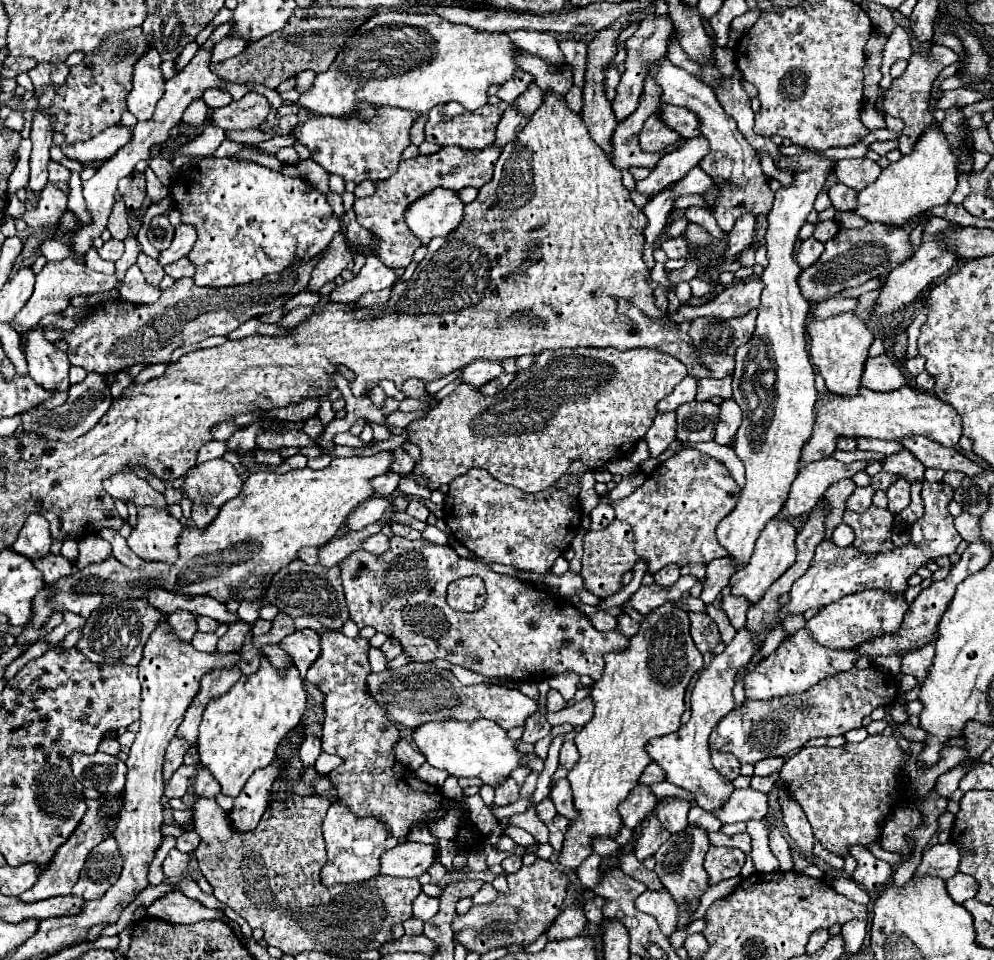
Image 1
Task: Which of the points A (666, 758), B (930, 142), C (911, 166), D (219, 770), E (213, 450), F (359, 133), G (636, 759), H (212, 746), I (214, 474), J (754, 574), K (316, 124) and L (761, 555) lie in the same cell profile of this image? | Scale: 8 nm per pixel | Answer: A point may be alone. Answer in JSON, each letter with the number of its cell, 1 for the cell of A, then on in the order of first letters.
{"A":1,"B":2,"C":2,"D":3,"E":4,"F":5,"G":6,"H":3,"I":7,"J":8,"K":5,"L":8}

